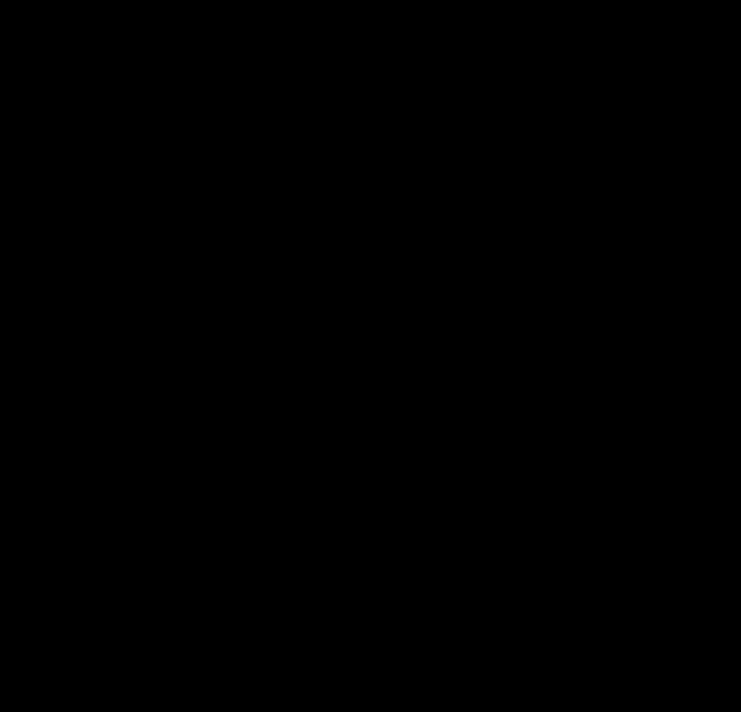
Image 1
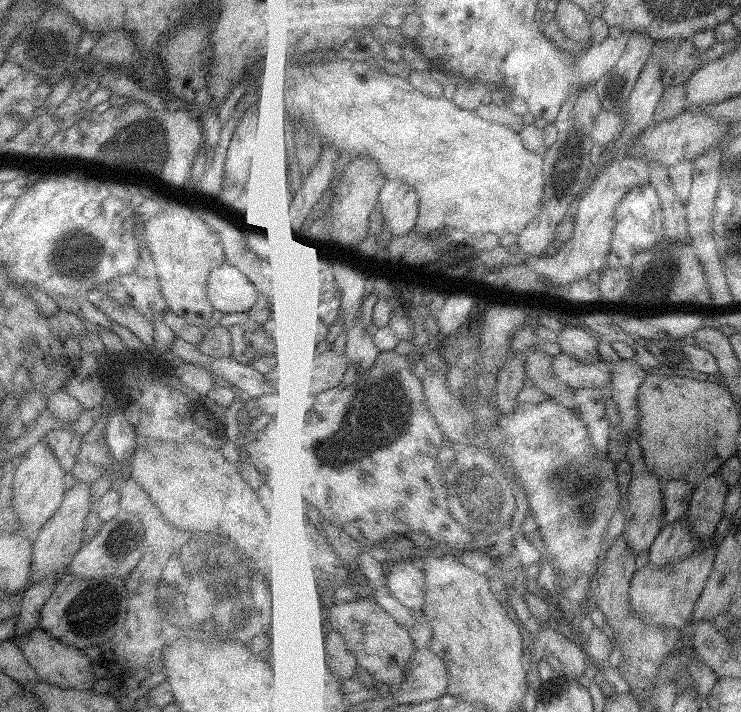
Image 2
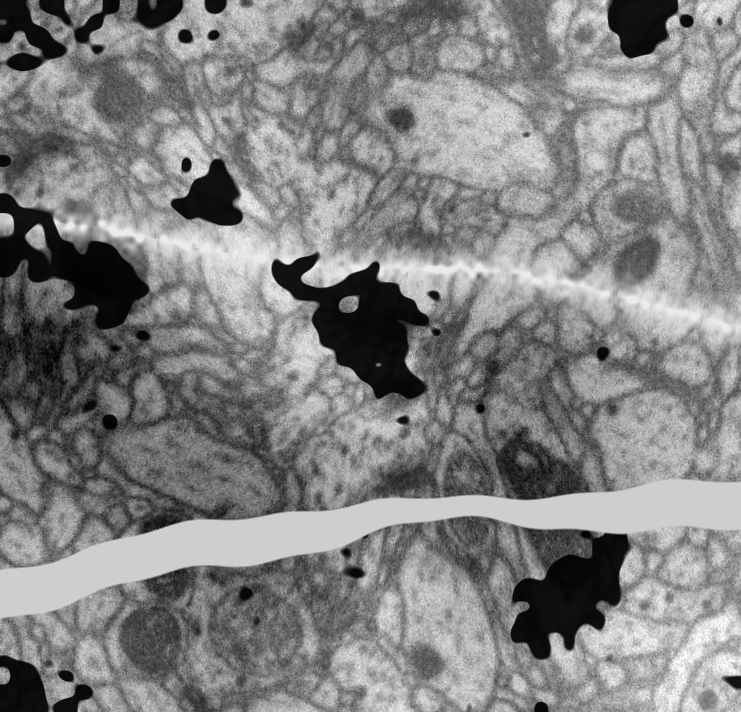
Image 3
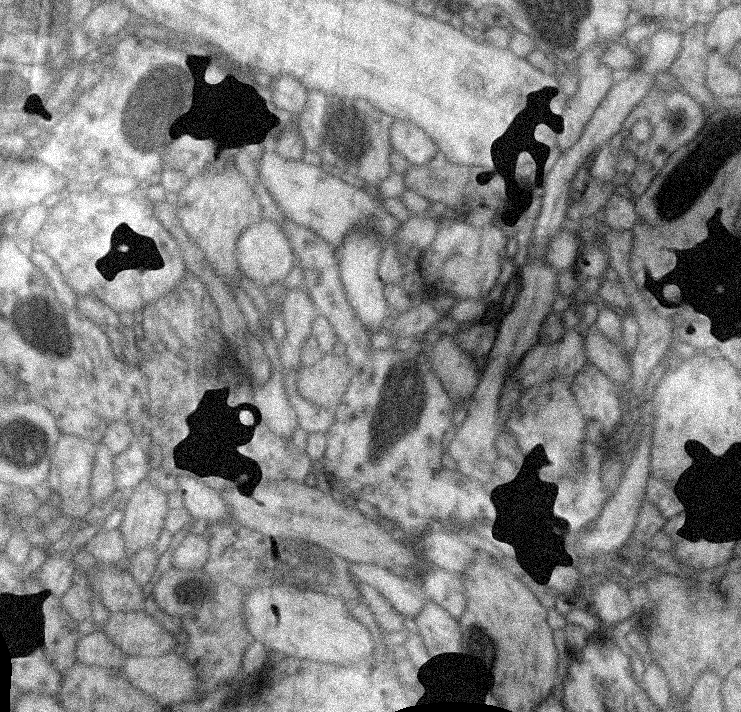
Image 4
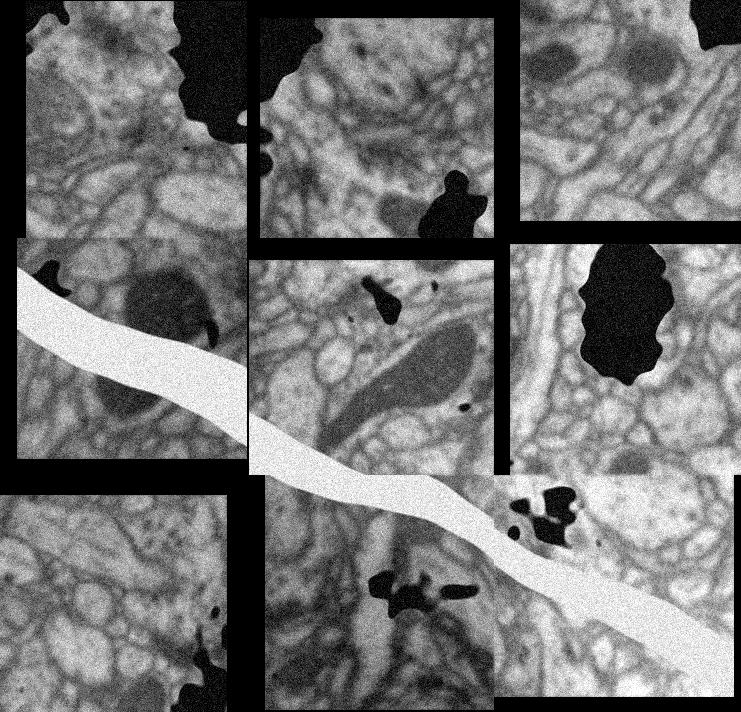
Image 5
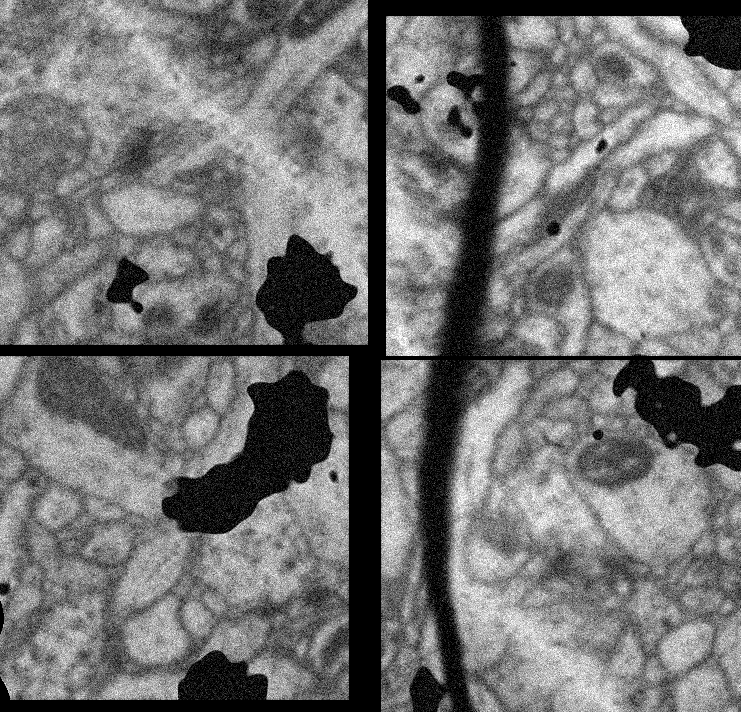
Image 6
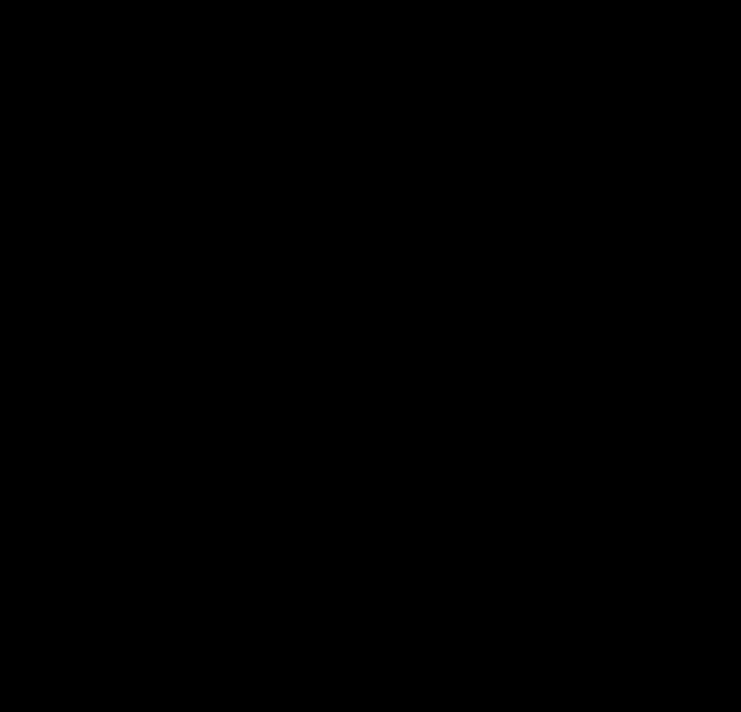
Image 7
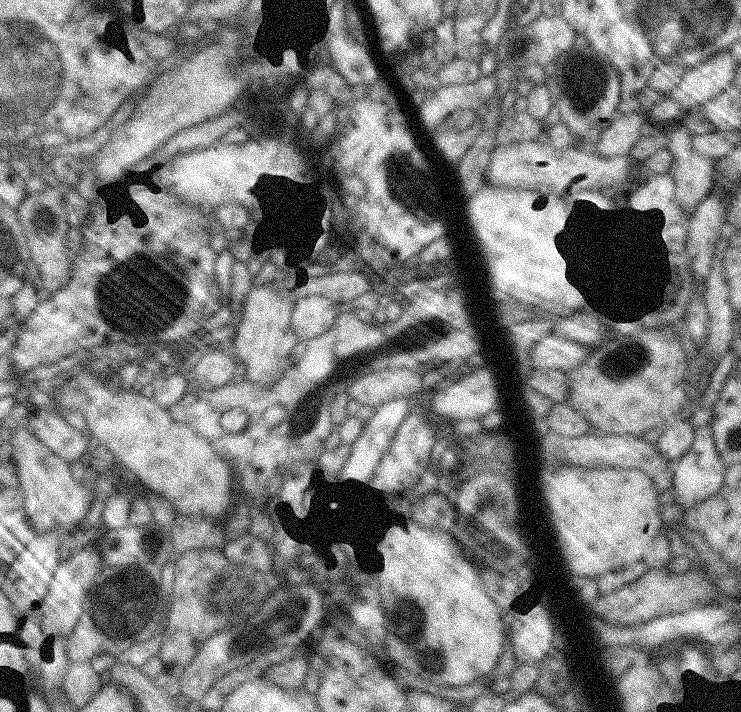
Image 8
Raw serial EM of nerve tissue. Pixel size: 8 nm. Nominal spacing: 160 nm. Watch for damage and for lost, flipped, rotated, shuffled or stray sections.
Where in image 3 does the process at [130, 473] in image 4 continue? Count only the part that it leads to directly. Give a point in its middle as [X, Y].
[53, 459]

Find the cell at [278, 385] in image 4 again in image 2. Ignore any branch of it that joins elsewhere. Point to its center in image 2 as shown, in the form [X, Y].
[198, 378]

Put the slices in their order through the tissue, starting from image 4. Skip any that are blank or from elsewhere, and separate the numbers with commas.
4, 2, 3, 8, 5, 6

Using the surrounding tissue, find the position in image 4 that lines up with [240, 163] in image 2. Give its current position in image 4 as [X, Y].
[283, 89]

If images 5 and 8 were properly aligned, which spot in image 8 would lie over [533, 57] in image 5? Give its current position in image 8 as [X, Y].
[495, 47]

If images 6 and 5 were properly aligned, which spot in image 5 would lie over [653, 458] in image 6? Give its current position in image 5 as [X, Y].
[653, 469]

